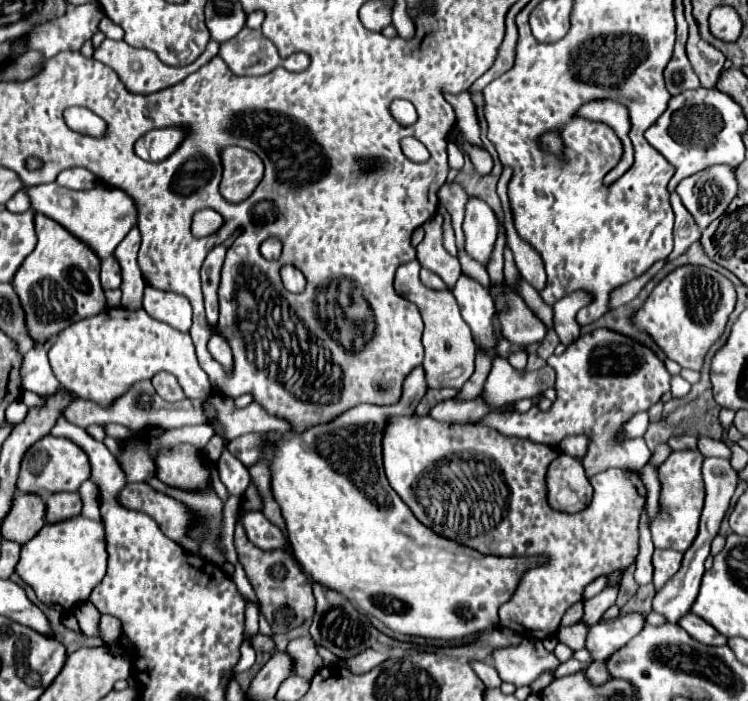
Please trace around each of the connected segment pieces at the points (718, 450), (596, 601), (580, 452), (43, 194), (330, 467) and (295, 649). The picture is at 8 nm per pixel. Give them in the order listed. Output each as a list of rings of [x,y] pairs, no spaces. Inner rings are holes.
[[[700,438],[700,452],[704,456],[720,456],[720,458],[732,458],[732,450],[722,442],[722,440],[712,440],[712,438]]]
[[[606,588],[604,592],[600,592],[598,596],[594,596],[594,598],[590,598],[590,600],[586,600],[584,602],[584,622],[588,624],[588,626],[594,626],[600,618],[602,618],[602,614],[612,606],[616,602],[616,590],[614,588]]]
[[[573,435],[565,437],[559,444],[562,452],[566,452],[574,457],[583,457],[588,448],[588,437],[584,435]]]
[[[56,182],[26,188],[26,192],[30,196],[30,208],[34,212],[40,212],[56,220],[58,224],[68,228],[70,234],[74,234],[78,240],[82,240],[86,246],[90,246],[98,254],[102,262],[102,272],[100,272],[102,288],[104,290],[120,288],[122,272],[114,256],[114,250],[122,242],[122,238],[130,232],[130,228],[136,224],[136,208],[132,198],[118,188],[98,186],[98,188],[92,188],[90,192],[74,192],[74,190],[58,186]]]
[[[418,366],[404,381],[402,398],[396,404],[358,404],[328,424],[276,442],[272,494],[286,520],[294,556],[308,578],[326,588],[334,588],[334,592],[342,592],[350,602],[356,602],[358,610],[378,618],[392,632],[452,642],[484,632],[484,628],[498,628],[498,608],[512,596],[528,564],[524,558],[504,560],[484,556],[472,548],[440,538],[420,524],[400,496],[388,486],[382,464],[382,432],[392,416],[414,414],[426,392],[425,372]],[[362,490],[382,490],[382,506],[370,500]]]
[[[310,636],[306,638],[294,638],[290,640],[286,654],[294,660],[294,674],[296,676],[304,676],[304,678],[312,678],[314,672],[318,672],[318,668],[322,668],[322,658],[316,652],[314,640]]]

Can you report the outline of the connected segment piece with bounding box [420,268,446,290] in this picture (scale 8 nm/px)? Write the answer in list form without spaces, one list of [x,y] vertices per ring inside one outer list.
[[[422,268],[422,270],[420,270],[420,278],[422,278],[422,282],[424,282],[426,286],[430,286],[430,288],[438,288],[438,290],[444,290],[444,288],[446,288],[444,280],[440,280],[440,276],[434,274],[434,272],[430,272],[428,268]]]

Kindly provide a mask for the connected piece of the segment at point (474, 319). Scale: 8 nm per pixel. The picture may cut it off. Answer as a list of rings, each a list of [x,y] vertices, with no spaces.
[[[460,276],[456,286],[452,288],[460,304],[460,312],[464,322],[470,326],[472,336],[480,352],[494,358],[498,346],[498,332],[494,328],[494,302],[486,288],[474,282],[468,276]]]

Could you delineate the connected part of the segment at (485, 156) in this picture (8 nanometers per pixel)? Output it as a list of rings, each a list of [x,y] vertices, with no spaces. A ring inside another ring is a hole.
[[[468,142],[464,144],[464,150],[470,154],[472,164],[474,164],[474,168],[476,168],[476,172],[478,172],[480,176],[488,176],[488,174],[492,172],[494,162],[492,162],[492,156],[490,156],[486,150],[480,150],[480,148],[476,148],[476,146],[470,146]]]

